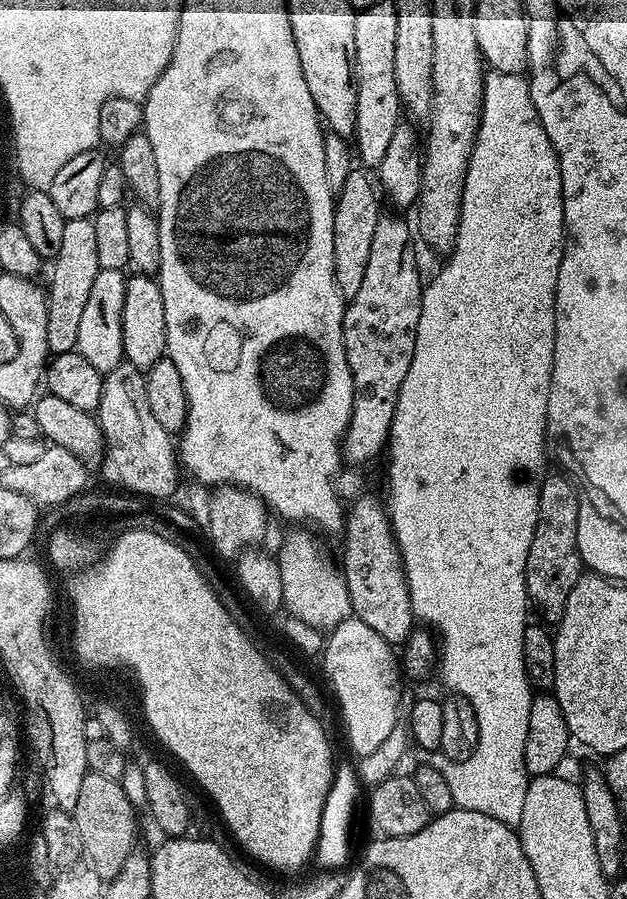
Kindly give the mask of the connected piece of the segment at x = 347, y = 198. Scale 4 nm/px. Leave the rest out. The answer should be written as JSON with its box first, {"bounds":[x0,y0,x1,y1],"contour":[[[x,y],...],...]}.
{"bounds":[334,170,382,297],"contour":[[[354,170],[346,174],[346,182],[334,196],[334,278],[338,290],[344,297],[358,294],[362,278],[366,274],[366,262],[370,259],[370,245],[374,239],[374,229],[382,215],[381,197],[377,185],[364,170]]]}

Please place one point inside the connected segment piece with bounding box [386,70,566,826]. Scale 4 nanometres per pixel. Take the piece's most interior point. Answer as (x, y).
(465, 451)

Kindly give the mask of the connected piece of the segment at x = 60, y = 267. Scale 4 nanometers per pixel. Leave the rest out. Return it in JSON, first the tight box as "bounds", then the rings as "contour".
{"bounds":[46,219,100,353],"contour":[[[91,219],[65,220],[62,243],[55,260],[51,261],[52,273],[48,276],[48,313],[46,314],[46,346],[49,353],[71,352],[78,342],[78,325],[82,318],[94,278],[100,273],[98,249]]]}

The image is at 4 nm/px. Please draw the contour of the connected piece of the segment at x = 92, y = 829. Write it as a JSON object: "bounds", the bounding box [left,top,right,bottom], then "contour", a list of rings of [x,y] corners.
{"bounds":[70,771,137,882],"contour":[[[89,771],[82,778],[82,787],[78,790],[78,806],[70,814],[75,828],[85,848],[87,860],[94,862],[94,867],[104,882],[115,878],[126,858],[130,858],[136,844],[137,809],[126,798],[119,780],[111,780],[105,775]]]}

